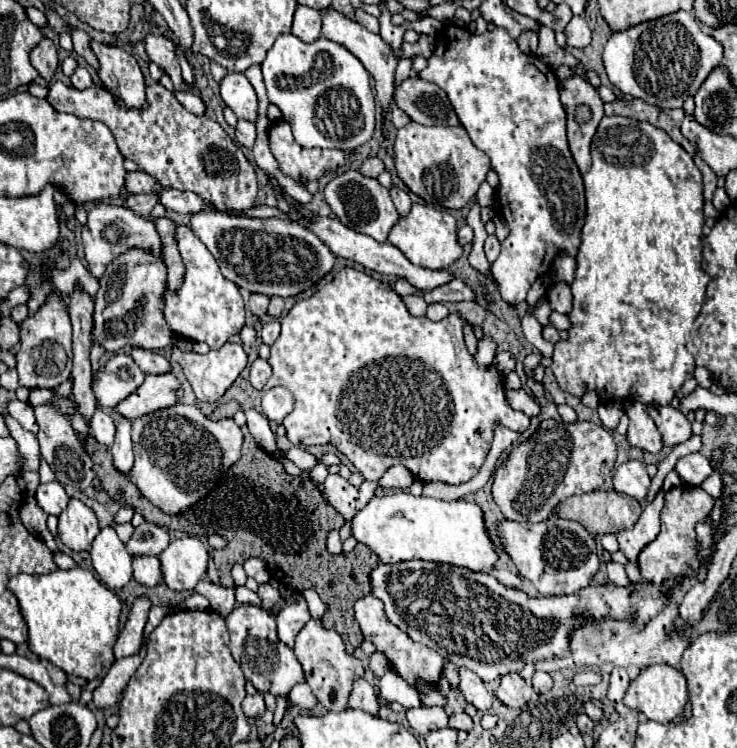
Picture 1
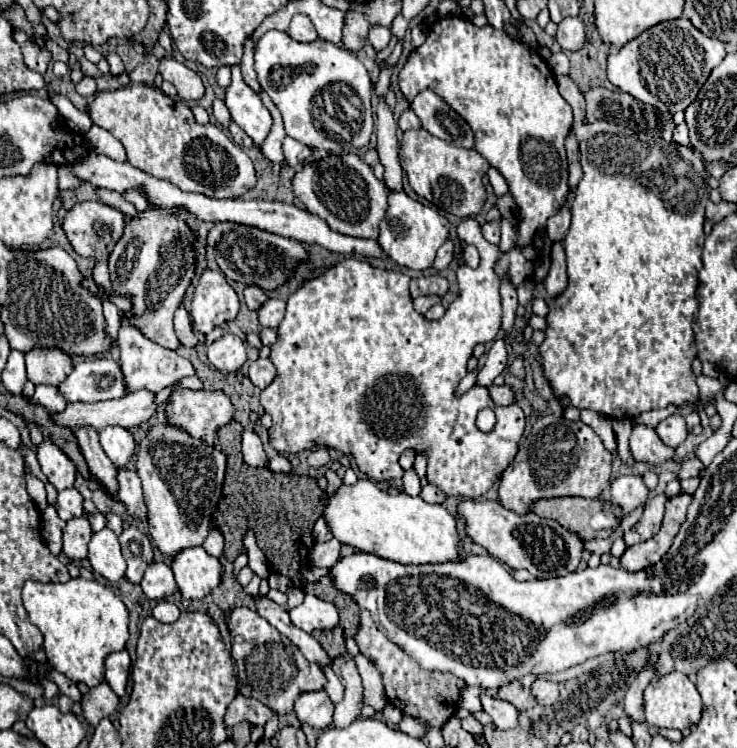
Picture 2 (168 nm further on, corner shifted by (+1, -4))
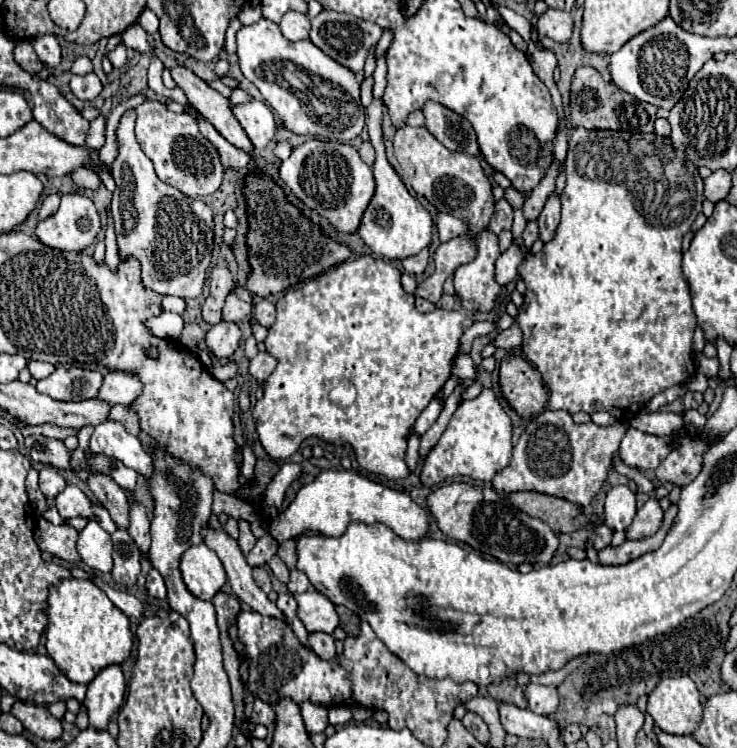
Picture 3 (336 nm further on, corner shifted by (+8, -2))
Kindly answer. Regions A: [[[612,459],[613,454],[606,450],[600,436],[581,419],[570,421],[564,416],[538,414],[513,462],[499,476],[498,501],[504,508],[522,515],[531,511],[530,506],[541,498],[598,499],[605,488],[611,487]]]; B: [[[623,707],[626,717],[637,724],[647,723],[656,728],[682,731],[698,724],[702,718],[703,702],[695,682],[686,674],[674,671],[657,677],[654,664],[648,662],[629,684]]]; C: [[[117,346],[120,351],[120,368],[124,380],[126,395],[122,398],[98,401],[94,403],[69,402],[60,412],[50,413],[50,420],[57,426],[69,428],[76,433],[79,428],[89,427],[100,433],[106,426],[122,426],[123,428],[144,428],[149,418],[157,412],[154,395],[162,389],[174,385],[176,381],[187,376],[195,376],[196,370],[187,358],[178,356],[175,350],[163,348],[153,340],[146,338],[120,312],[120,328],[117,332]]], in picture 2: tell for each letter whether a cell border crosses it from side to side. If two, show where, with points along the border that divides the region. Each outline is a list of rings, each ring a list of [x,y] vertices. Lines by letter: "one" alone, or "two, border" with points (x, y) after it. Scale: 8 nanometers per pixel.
A: one
B: two, border (656, 677), (647, 684), (643, 692), (642, 707), (645, 722)
C: two, border (126, 393), (145, 388), (154, 394)

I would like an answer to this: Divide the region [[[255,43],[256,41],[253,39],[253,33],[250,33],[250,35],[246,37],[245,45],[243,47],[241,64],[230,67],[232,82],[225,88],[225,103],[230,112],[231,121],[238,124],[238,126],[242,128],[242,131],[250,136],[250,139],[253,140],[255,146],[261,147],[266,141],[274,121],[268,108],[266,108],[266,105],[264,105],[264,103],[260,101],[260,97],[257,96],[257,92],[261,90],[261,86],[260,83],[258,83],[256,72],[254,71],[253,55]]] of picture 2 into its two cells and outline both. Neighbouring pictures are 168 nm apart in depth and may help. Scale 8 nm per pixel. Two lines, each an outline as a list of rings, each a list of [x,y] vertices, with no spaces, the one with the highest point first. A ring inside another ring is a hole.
[[[250,33],[246,37],[245,45],[243,47],[243,53],[241,58],[241,64],[239,65],[242,78],[244,82],[254,90],[254,92],[259,92],[261,90],[260,83],[256,77],[256,72],[254,71],[254,50],[255,50],[255,39],[253,39],[253,33]]]
[[[233,65],[230,70],[232,82],[225,88],[225,103],[231,121],[250,136],[255,146],[261,147],[274,123],[272,116],[257,92],[244,82],[239,65]]]

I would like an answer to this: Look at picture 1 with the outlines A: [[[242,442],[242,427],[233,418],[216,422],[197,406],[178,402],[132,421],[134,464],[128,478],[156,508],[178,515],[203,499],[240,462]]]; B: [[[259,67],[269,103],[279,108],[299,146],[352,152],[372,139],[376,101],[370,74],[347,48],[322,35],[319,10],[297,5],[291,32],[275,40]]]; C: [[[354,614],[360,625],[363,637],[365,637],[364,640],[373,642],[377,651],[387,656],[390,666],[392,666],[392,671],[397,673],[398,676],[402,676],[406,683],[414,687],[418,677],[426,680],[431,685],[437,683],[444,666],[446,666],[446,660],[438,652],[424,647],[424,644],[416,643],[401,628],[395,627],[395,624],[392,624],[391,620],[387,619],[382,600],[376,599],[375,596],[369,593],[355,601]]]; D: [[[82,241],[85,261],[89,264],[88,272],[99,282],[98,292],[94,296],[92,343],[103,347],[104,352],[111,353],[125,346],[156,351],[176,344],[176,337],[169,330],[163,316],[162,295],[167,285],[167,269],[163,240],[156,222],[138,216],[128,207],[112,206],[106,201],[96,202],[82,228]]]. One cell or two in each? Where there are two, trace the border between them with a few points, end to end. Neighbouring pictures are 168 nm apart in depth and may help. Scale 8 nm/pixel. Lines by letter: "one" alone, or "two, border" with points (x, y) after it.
A: one
B: two, border (290, 33), (308, 42), (321, 35)
C: one
D: two, border (163, 259), (159, 259), (137, 247), (127, 249), (117, 255), (106, 266), (98, 281)

